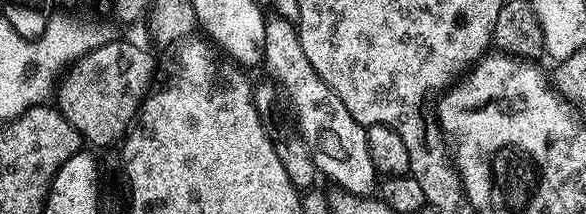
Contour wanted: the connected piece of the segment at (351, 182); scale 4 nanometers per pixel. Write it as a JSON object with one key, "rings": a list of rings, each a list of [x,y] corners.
{"rings":[[[281,21],[267,24],[265,35],[265,69],[278,81],[285,90],[285,97],[293,106],[297,118],[297,128],[315,160],[315,168],[323,173],[338,188],[344,189],[357,197],[368,197],[376,192],[377,174],[373,167],[373,159],[369,159],[369,143],[367,130],[349,115],[349,107],[337,99],[334,91],[313,71],[309,59],[305,59],[305,51],[301,51],[299,35],[294,24]]]}

